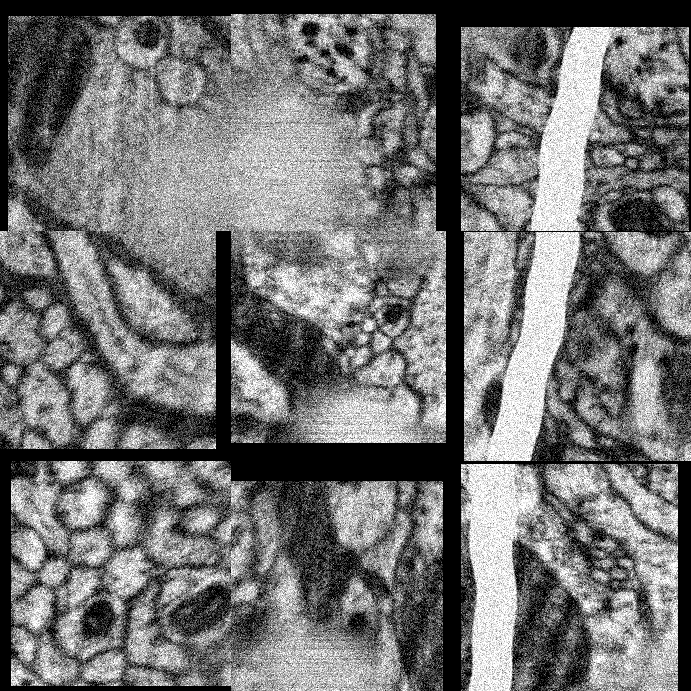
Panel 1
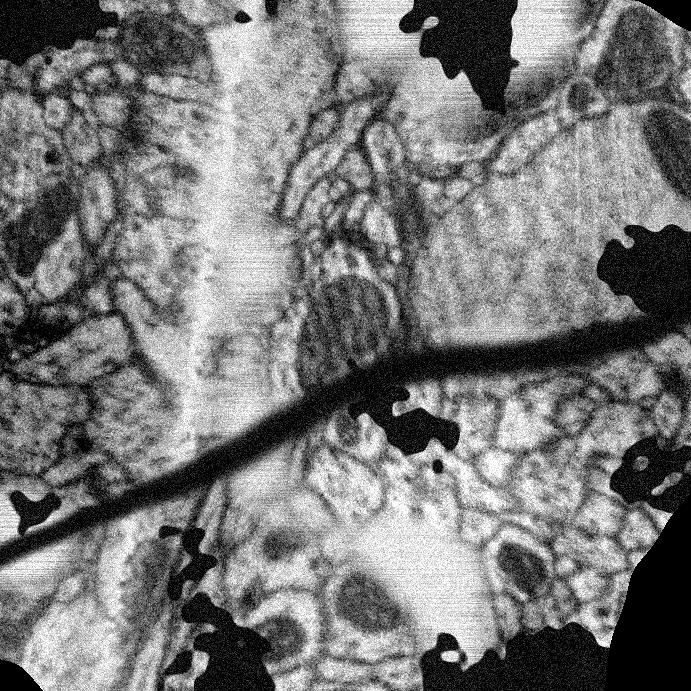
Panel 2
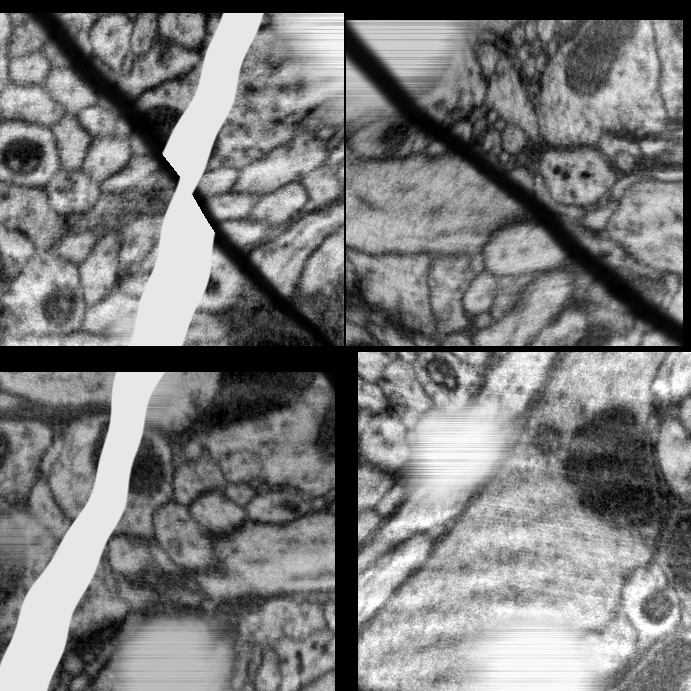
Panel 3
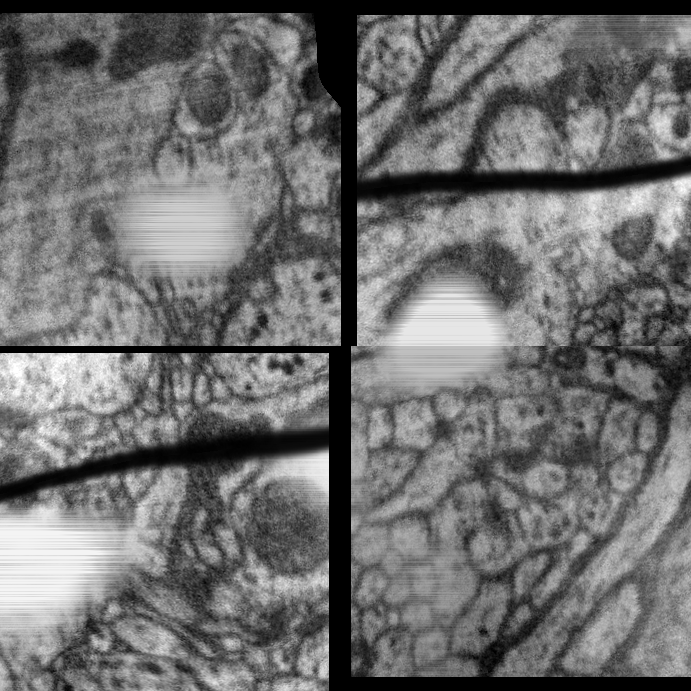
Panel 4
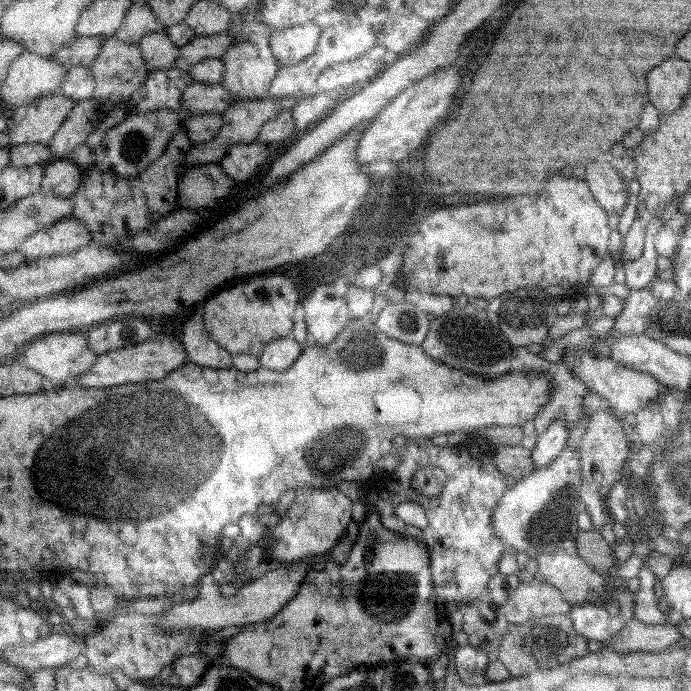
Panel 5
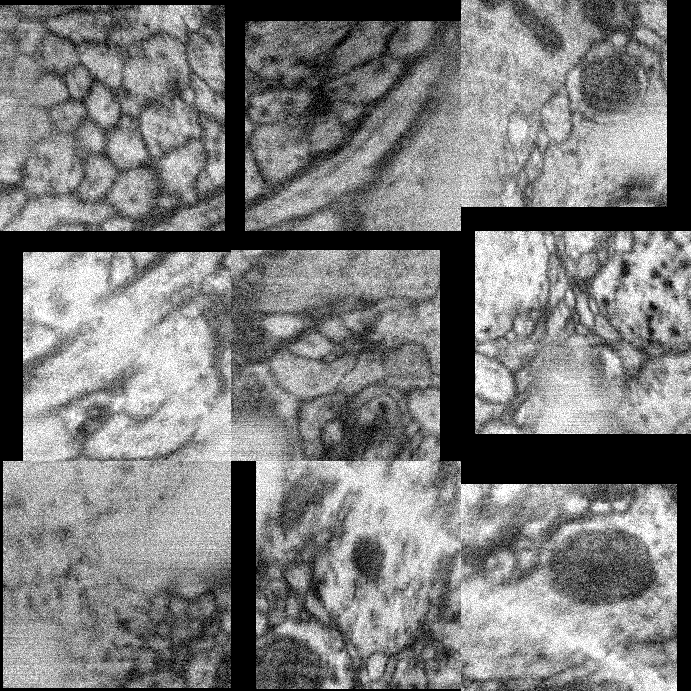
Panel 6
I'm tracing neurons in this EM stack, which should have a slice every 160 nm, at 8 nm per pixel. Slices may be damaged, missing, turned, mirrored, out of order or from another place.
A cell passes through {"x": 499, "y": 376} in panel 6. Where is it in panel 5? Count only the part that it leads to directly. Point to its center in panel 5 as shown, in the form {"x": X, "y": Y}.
{"x": 630, "y": 390}

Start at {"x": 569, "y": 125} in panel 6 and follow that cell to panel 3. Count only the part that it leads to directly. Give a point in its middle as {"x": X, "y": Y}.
{"x": 607, "y": 653}

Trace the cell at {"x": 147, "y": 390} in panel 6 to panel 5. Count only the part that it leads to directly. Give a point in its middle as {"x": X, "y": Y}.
{"x": 204, "y": 351}

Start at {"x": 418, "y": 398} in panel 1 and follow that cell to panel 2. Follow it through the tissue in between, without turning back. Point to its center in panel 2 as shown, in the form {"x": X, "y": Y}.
{"x": 171, "y": 356}

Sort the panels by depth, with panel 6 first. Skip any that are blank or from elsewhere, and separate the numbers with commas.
6, 4, 5, 1, 3, 2

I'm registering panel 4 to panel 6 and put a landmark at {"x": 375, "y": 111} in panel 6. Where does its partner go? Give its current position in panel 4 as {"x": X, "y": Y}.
{"x": 625, "y": 507}

